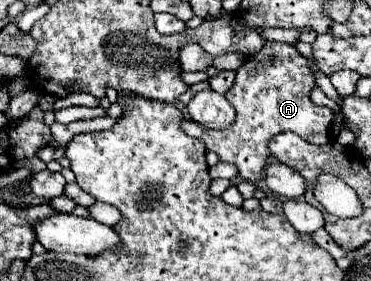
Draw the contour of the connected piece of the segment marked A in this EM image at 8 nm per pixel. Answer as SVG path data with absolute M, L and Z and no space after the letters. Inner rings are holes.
M274 42L266 44L258 54L250 56L238 70L236 82L226 92L226 100L236 108L236 122L226 130L208 130L192 120L184 120L182 128L192 138L206 144L206 150L216 152L222 162L230 162L238 168L238 176L248 182L258 182L271 156L268 142L278 132L290 130L310 144L328 144L330 126L334 122L334 112L326 106L316 106L310 100L310 92L316 86L314 74L308 60L292 44Z

